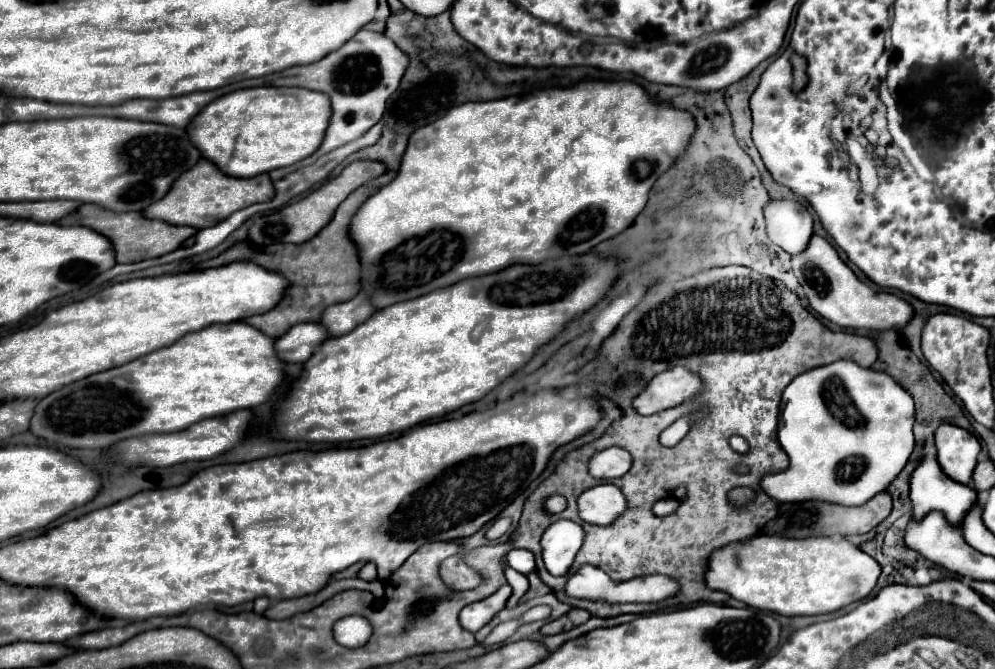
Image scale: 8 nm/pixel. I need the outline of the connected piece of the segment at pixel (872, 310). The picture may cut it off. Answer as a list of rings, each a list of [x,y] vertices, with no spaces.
[[[813,235],[809,247],[791,257],[793,273],[799,279],[809,305],[825,319],[839,327],[849,329],[871,329],[871,331],[889,331],[901,329],[913,319],[913,307],[891,293],[875,293],[871,287],[855,277],[855,273],[841,261],[837,251],[819,235]]]

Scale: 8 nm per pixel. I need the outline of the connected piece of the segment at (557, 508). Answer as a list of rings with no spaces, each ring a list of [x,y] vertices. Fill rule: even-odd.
[[[553,495],[553,497],[549,497],[549,499],[545,501],[545,509],[547,509],[549,513],[561,513],[565,507],[567,507],[567,501],[565,501],[563,495]]]

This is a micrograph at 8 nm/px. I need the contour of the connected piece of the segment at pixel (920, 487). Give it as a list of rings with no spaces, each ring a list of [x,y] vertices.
[[[927,455],[919,463],[917,471],[913,471],[911,475],[911,501],[913,501],[913,521],[921,521],[925,513],[941,511],[945,515],[945,521],[949,521],[949,525],[957,525],[961,529],[961,521],[965,519],[965,513],[969,513],[969,509],[977,505],[977,491],[971,489],[969,485],[961,485],[951,477],[947,477],[941,471],[935,455]]]

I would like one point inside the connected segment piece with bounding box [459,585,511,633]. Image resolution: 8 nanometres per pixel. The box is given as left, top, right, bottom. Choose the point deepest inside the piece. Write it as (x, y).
(473, 617)

